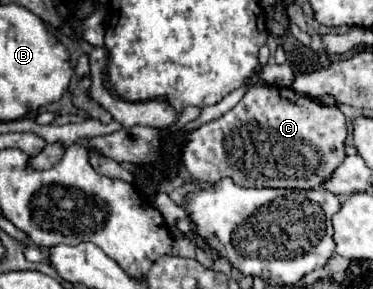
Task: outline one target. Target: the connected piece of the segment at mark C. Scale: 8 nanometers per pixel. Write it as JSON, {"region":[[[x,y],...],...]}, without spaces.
{"region":[[[255,70],[249,78],[245,78],[245,84],[247,84],[247,92],[245,96],[239,100],[239,104],[235,108],[231,108],[227,114],[223,114],[221,118],[213,120],[213,122],[207,122],[203,124],[201,128],[193,130],[191,134],[185,136],[185,144],[181,146],[181,162],[183,166],[187,168],[187,172],[199,180],[199,182],[217,182],[221,178],[233,178],[233,182],[237,186],[243,186],[243,188],[299,188],[299,190],[313,190],[313,188],[319,188],[323,186],[331,174],[337,170],[337,166],[345,160],[345,136],[347,136],[347,124],[345,124],[345,116],[339,112],[337,106],[325,106],[309,96],[301,96],[301,94],[295,94],[293,88],[277,88],[277,86],[269,86],[269,84],[257,84],[259,80],[259,70]]]}

